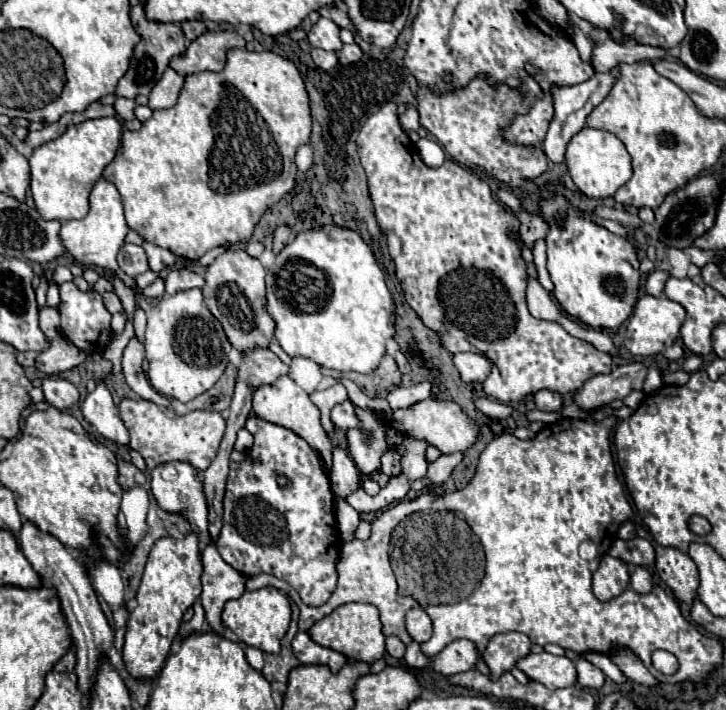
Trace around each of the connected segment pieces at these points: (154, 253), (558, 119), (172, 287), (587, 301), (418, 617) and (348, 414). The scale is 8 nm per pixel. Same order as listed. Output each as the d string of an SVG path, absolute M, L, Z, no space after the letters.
M143 242L143 248L145 248L147 256L149 256L151 270L155 270L155 272L163 270L165 266L169 266L169 264L173 264L177 260L177 256L173 252L169 252L165 248L159 248L159 246L151 244L151 242Z
M615 66L613 70L609 70L609 74L595 74L591 80L587 80L585 84L575 84L575 86L551 86L551 96L553 96L553 106L555 106L555 114L553 120L549 124L547 136L543 140L543 150L552 162L563 163L563 154L565 154L567 144L571 140L573 134L577 134L583 126L587 116L591 114L591 110L595 106L599 106L603 102L603 98L609 94L611 86L615 84L615 80L619 78L619 66Z
M187 268L169 272L169 276L165 278L165 292L167 294L177 294L177 292L183 292L189 288L201 288L201 286L203 286L203 276L193 270L187 270Z
M563 196L545 200L541 214L549 222L549 234L545 236L547 270L555 284L555 300L567 314L589 328L617 330L631 316L639 298L639 262L633 246L625 238L581 218L579 210Z
M411 608L407 612L407 632L419 644L431 638L431 618L425 614L423 608Z
M351 400L335 406L335 410L331 412L331 416L333 416L335 428L339 428L339 430L349 430L349 428L363 430L363 428L361 428L361 420L359 420L357 414L355 414L355 404L353 404Z

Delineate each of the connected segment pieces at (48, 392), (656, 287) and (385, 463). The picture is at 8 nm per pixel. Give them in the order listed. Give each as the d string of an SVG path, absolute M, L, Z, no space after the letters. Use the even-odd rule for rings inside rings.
M45 378L41 388L45 394L45 400L59 410L67 410L79 402L77 388L63 378Z
M655 270L647 276L647 282L645 282L645 292L651 294L651 296L661 296L663 294L663 288L665 288L665 282L671 278L669 272L663 272L663 270Z
M389 450L381 458L381 472L387 476L401 474L401 456L395 450Z

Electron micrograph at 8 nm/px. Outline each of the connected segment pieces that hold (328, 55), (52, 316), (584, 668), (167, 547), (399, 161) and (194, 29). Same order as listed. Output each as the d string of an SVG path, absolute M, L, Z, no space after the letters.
M313 48L313 50L311 50L311 56L313 56L313 62L315 62L321 70L331 70L331 68L337 64L337 54L335 54L335 52L325 52L325 50Z
M43 308L39 312L39 326L50 342L60 333L60 316L57 308Z
M579 660L575 662L575 668L577 668L577 682L583 688L601 688L603 686L605 674L599 668L595 668L591 662Z
M189 534L181 540L177 538L161 538L149 552L145 572L135 596L135 608L127 620L125 644L123 644L123 662L125 670L135 680L153 680L159 676L171 644L177 636L183 612L193 606L193 602L201 596L201 558L197 556L197 536Z
M387 101L381 105L379 112L375 112L361 128L359 132L359 156L361 156L361 166L365 168L365 174L367 174L367 184L369 184L369 194L371 194L371 202L375 206L375 218L379 222L379 228L381 232L385 234L387 238L387 248L389 248L389 254L395 262L395 274L397 274L397 280L401 282L403 286L403 292L405 292L405 300L409 302L409 306L419 314L419 318L423 320L425 326L429 326L431 330L441 330L441 342L447 350L451 352L479 352L483 354L487 360L491 360L490 375L483 382L483 390L501 400L501 402L519 402L523 400L525 396L537 392L537 390L551 390L551 392L559 392L559 394L569 394L569 392L575 392L579 390L579 386L595 376L595 374L609 374L611 372L611 356L605 354L605 352L599 352L597 348L593 348L589 342L585 340L579 340L575 336L571 336L559 322L547 322L547 320L539 320L539 318L533 318L527 310L527 302L525 302L525 290L527 290L527 280L529 280L529 274L527 274L527 266L521 258L521 252L519 252L519 244L515 244L509 236L507 236L507 230L511 226L515 226L515 216L505 212L505 208L501 204L497 204L497 200L491 196L491 190L489 186L479 180L471 170L459 166L457 162L453 160L445 160L443 166L439 168L429 168L423 164L423 160L419 158L417 150L415 150L415 144L409 140L409 136L401 130L399 126L399 118L397 118L397 106L392 101Z
M187 20L181 24L181 28L189 40L195 40L197 36L201 36L205 32L205 24L201 20Z

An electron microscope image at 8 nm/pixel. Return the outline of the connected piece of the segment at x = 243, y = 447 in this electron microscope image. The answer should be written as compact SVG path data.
M241 429L241 432L237 433L236 442L234 444L234 449L239 452L245 452L251 448L253 445L254 438L249 437L249 432L247 429Z

